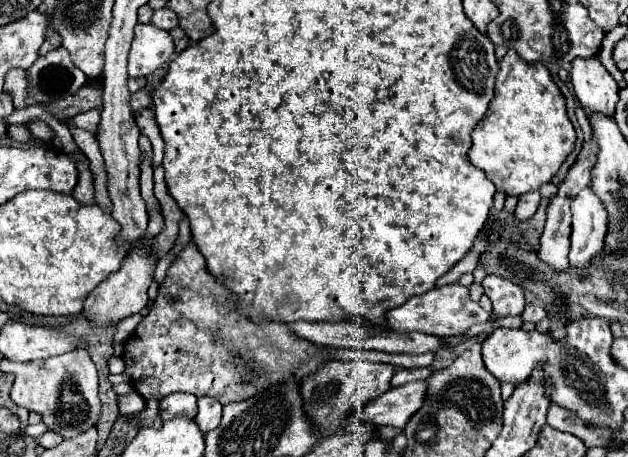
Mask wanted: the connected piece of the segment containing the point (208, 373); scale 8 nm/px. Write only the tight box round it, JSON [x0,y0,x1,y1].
[123,241,331,429]

